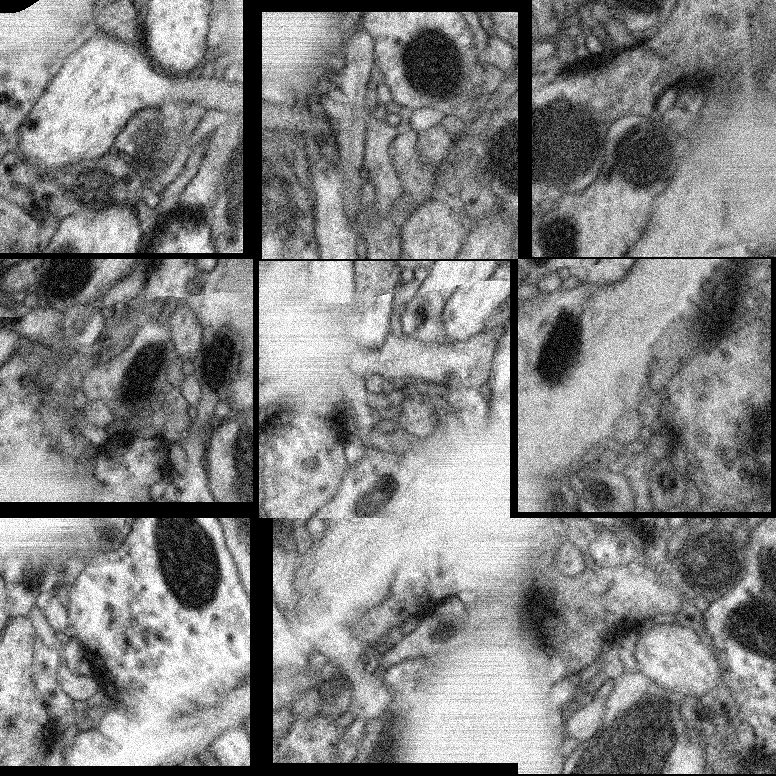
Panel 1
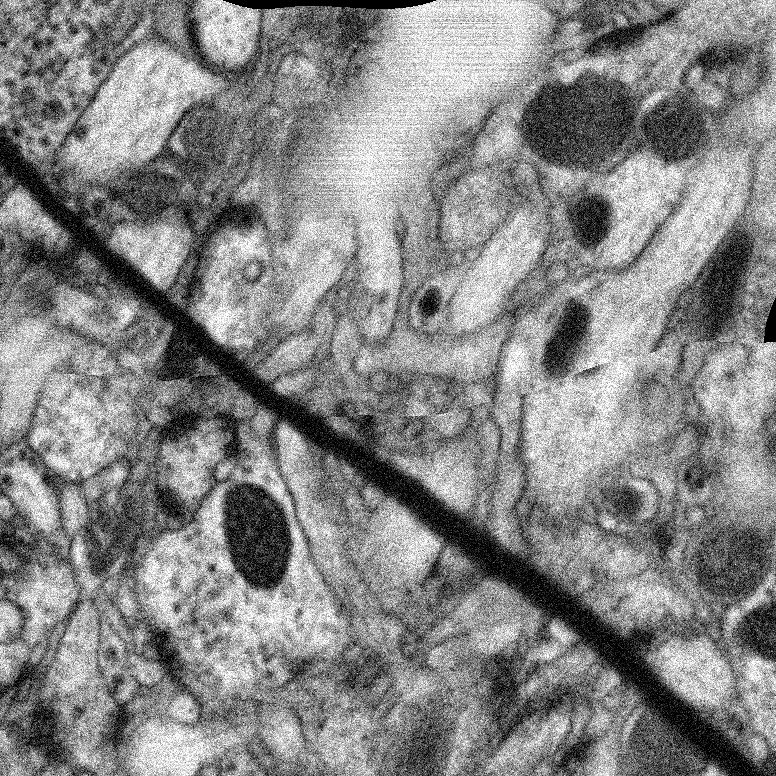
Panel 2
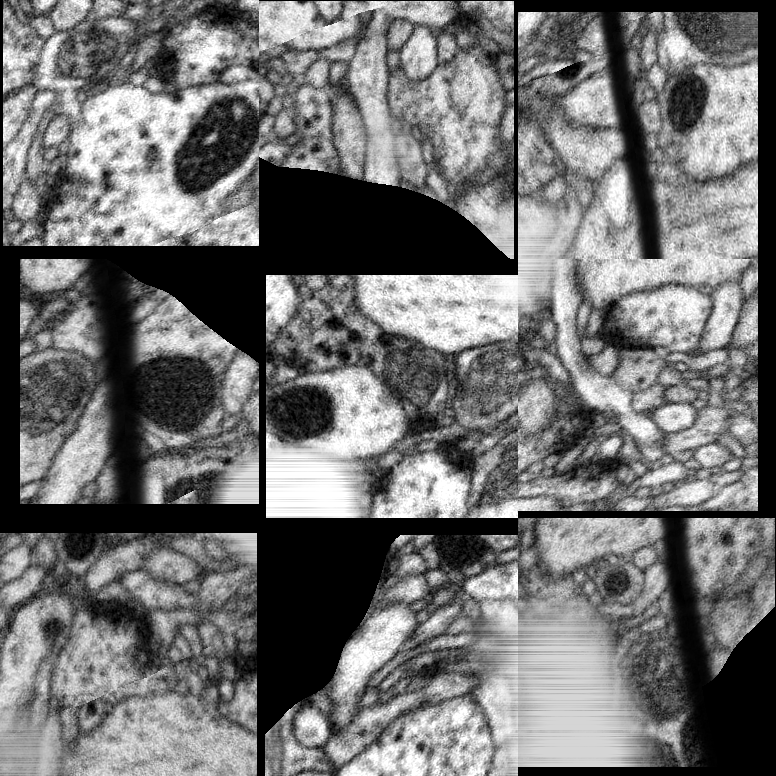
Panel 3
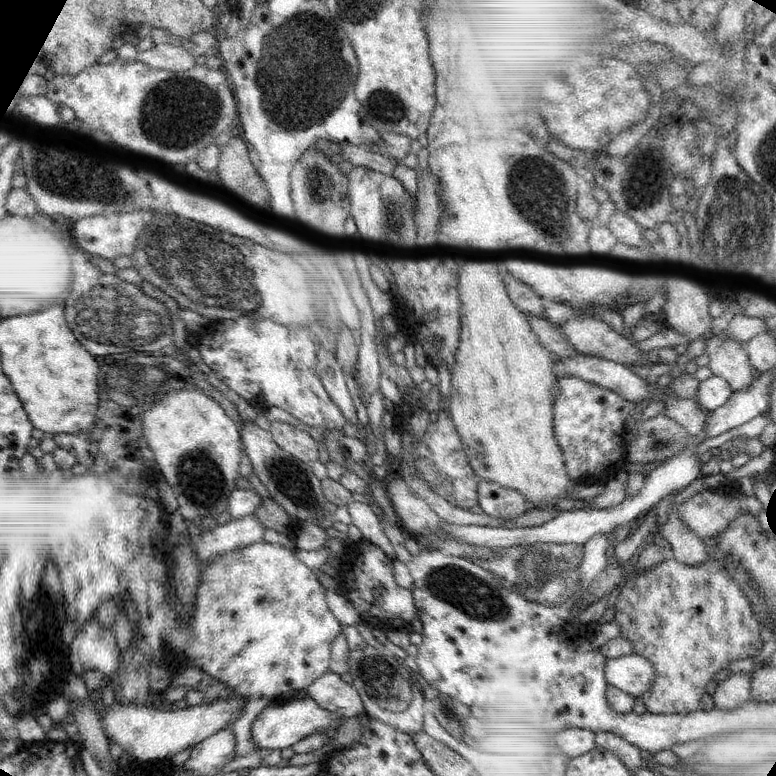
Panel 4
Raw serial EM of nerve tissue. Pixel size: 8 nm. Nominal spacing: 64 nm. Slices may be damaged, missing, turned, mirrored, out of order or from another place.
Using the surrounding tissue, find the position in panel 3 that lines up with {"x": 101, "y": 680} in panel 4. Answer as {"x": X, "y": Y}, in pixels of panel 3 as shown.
{"x": 432, "y": 610}

